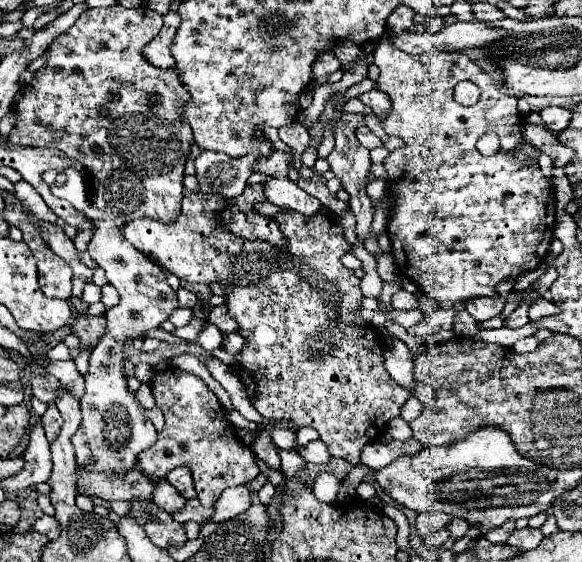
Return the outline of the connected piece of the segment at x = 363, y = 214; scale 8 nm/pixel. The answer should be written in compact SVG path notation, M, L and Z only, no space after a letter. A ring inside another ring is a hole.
M342 115L338 123L338 133L336 133L336 145L334 145L334 151L328 155L328 163L330 163L332 173L342 181L342 187L350 193L350 209L354 211L358 219L358 225L356 225L358 235L362 237L362 241L366 241L370 237L370 223L374 217L370 197L366 195L366 179L368 179L372 161L370 161L370 153L354 139L354 131L360 125L364 125L364 115Z

